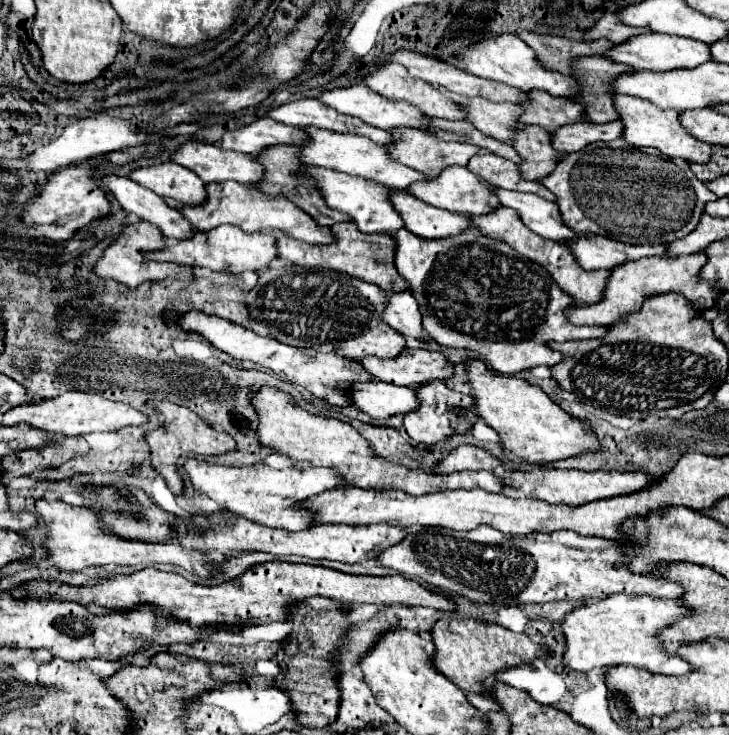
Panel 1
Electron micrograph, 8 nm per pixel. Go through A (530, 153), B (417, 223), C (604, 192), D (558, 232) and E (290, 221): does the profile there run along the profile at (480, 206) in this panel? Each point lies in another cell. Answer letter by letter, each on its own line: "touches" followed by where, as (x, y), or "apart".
A: apart
B: touches (435, 205)
C: apart
D: touches (496, 197)
E: apart

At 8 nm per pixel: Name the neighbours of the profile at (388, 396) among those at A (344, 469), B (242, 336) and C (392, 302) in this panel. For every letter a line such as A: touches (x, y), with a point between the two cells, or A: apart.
A: apart
B: touches (350, 385)
C: apart

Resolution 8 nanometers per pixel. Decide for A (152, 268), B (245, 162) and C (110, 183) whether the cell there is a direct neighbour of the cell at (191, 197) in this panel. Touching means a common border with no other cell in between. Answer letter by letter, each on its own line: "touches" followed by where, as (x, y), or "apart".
A: apart
B: touches (189, 169)
C: touches (145, 187)

